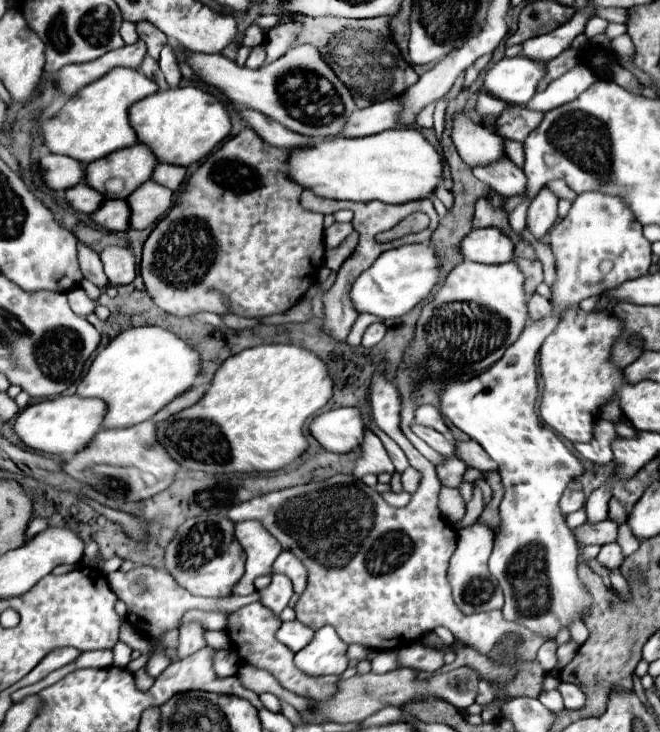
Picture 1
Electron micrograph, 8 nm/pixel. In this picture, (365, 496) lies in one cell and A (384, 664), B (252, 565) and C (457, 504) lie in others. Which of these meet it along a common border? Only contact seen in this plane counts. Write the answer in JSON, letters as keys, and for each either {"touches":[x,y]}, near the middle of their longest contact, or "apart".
{"A":{"touches":[386,649]},"B":{"touches":[265,528]},"C":{"touches":[441,509]}}

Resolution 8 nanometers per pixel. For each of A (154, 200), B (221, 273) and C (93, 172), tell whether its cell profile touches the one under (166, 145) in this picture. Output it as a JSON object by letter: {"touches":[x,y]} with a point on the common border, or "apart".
{"A":"apart","B":{"touches":[215,147]},"C":{"touches":[150,150]}}

